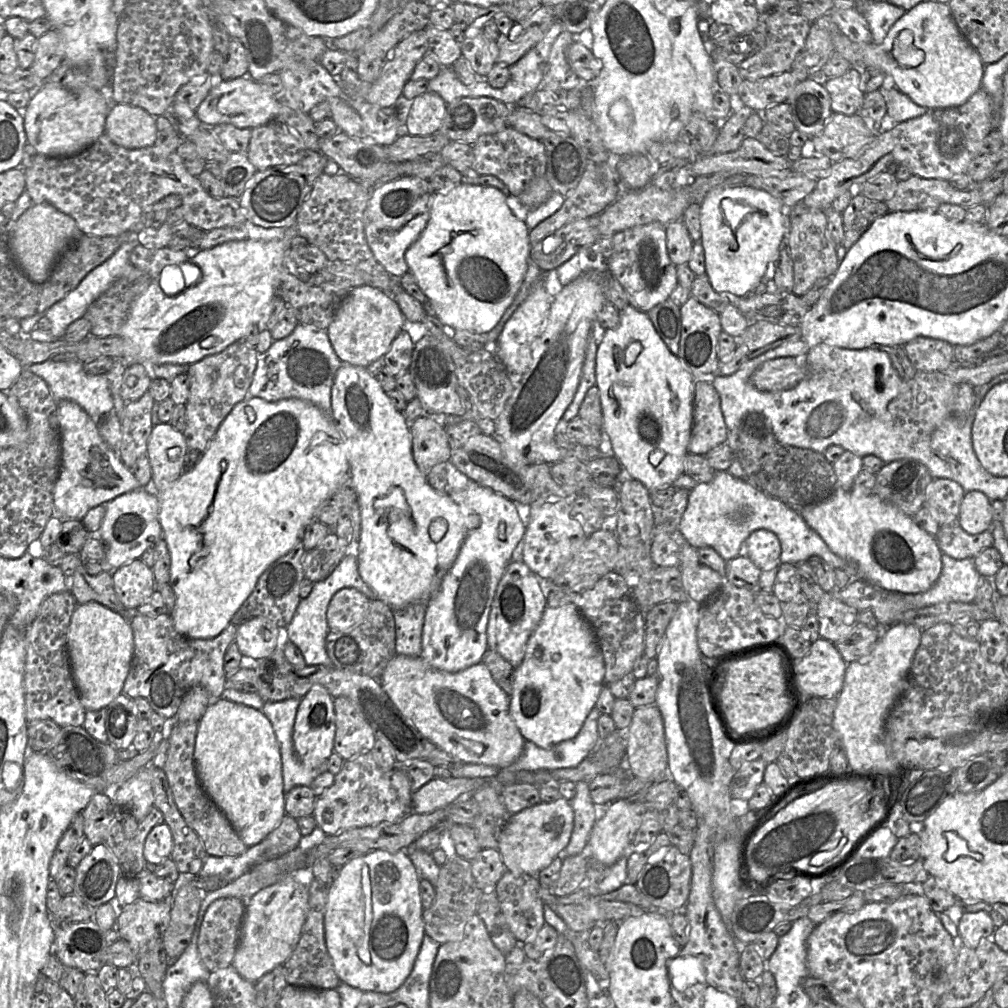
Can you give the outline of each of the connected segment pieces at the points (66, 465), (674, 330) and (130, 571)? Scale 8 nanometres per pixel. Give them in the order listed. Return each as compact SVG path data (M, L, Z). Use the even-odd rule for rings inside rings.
M62 400L57 403L57 420L61 445L61 469L53 490L53 504L69 520L82 520L86 513L98 505L106 505L121 494L152 487L141 487L134 473L126 467L119 454L99 434L96 422L77 403Z
M668 299L656 305L647 314L661 339L671 353L677 356L681 338L681 307Z
M141 558L117 568L113 582L117 597L128 610L137 610L150 600L156 590L153 570Z

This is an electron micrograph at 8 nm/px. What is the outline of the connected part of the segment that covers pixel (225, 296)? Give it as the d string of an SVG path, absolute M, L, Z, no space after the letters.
M285 237L272 241L238 240L218 245L209 250L191 251L190 263L198 266L200 279L175 296L166 295L160 287L160 277L151 280L146 291L132 304L129 318L120 330L124 340L122 356L113 358L113 366L106 374L114 401L114 411L121 418L129 402L122 391L125 370L133 364L148 367L162 364L192 365L203 358L224 351L240 341L256 325L266 323L271 314L271 305L277 295L277 278L281 273L284 257L290 246L302 241Z

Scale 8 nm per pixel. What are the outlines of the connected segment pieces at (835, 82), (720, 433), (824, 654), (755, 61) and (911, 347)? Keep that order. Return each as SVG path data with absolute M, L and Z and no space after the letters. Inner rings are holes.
M851 67L845 74L823 80L831 97L833 113L852 115L859 112L865 98L862 71Z
M696 381L689 454L704 456L718 445L726 443L727 439L727 428L717 390L711 381Z
M821 637L813 642L803 658L795 659L791 671L792 683L801 701L813 697L837 697L843 688L847 665L834 643Z
M776 8L763 15L762 21L766 26L767 41L760 51L737 65L743 79L758 80L789 71L811 28L811 22L801 14L791 14Z
M916 337L904 350L917 372L944 371L955 360L954 346L938 339Z

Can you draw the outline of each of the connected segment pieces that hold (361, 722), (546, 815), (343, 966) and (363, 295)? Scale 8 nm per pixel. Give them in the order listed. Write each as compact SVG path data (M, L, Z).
M346 697L334 699L335 738L334 752L344 761L370 752L376 742L372 728L354 703Z
M560 797L554 802L540 802L511 814L499 838L498 850L506 870L537 875L552 860L561 856L570 841L574 827L574 811L569 800Z
M375 849L363 856L353 858L348 863L343 865L340 875L333 879L328 886L328 895L324 916L325 943L328 953L332 959L334 971L339 977L340 981L362 991L373 991L380 993L392 993L396 991L411 973L419 953L422 940L425 935L423 910L417 870L405 850L390 852L388 850Z
M363 285L352 289L341 301L326 331L343 364L367 368L389 351L397 335L406 331L405 324L400 307L390 294Z

